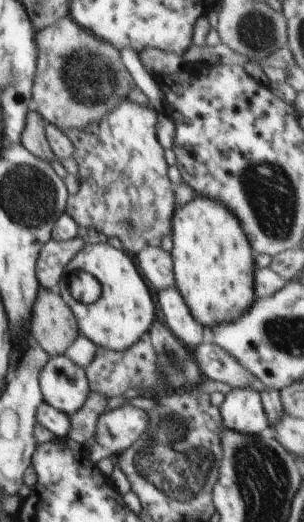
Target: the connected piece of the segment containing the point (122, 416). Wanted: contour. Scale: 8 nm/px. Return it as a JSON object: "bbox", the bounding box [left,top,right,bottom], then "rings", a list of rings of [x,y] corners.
{"bbox":[86,404,148,465],"rings":[[[131,404],[103,413],[98,418],[92,444],[86,449],[89,460],[96,465],[105,457],[115,459],[137,442],[148,426],[147,412]]]}

